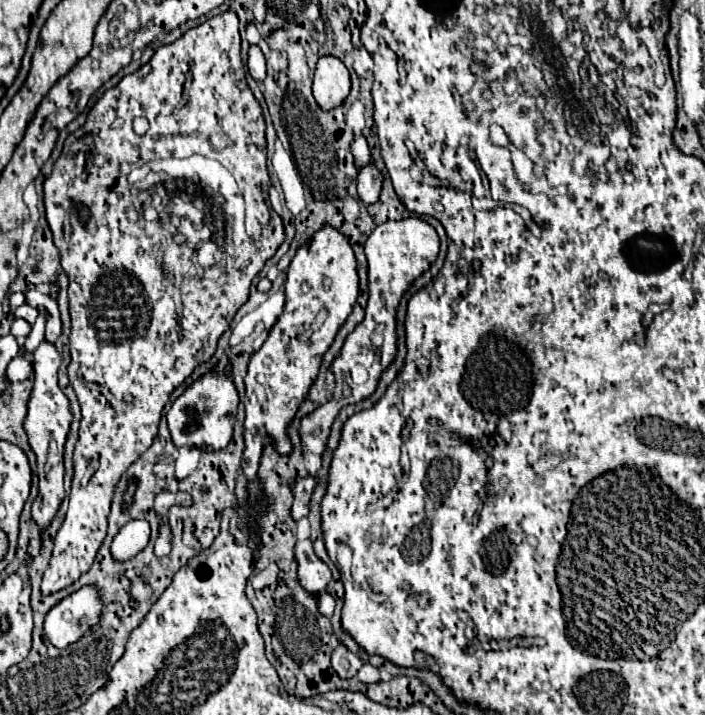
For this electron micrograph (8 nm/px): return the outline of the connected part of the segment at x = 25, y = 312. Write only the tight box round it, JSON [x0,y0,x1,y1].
[13,304,39,324]

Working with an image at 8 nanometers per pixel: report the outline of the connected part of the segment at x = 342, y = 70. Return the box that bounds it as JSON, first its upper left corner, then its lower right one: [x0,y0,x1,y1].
[313,56,349,110]

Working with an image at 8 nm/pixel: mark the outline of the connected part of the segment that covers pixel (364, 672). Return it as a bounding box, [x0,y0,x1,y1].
[357,664,381,684]

